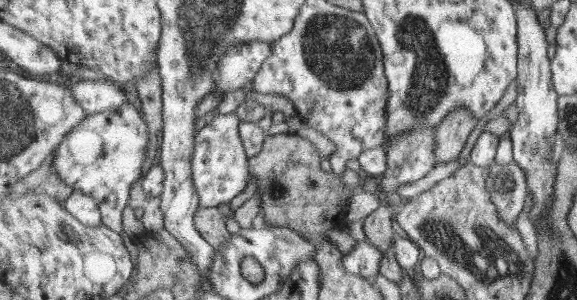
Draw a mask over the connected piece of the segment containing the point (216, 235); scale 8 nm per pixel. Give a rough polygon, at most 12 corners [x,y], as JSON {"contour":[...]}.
{"contour":[[200,208],[199,233],[216,249],[230,243],[223,213]]}

